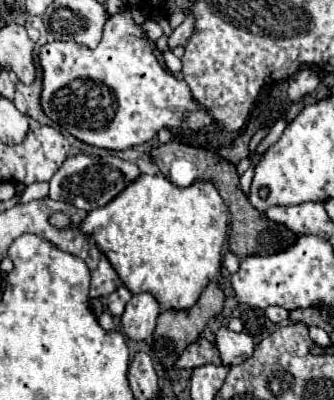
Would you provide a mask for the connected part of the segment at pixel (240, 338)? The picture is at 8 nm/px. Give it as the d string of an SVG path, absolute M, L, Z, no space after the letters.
M222 327L216 333L216 347L220 351L222 363L226 367L240 365L254 353L254 339L248 333L234 333L226 327Z

